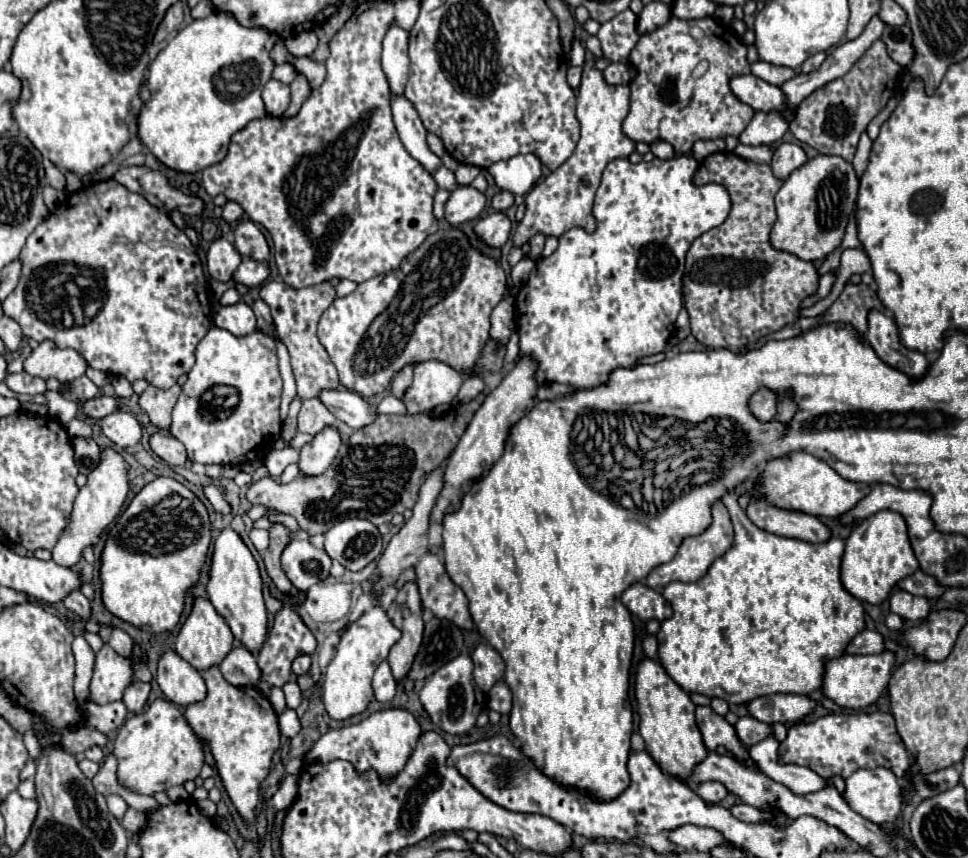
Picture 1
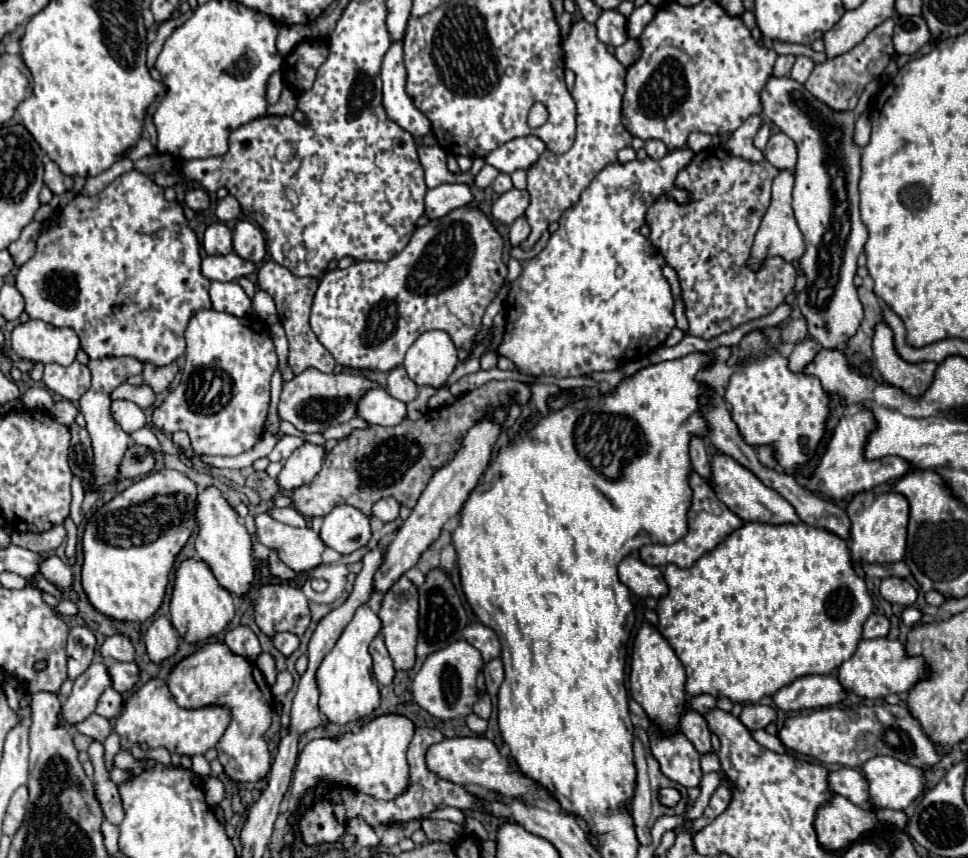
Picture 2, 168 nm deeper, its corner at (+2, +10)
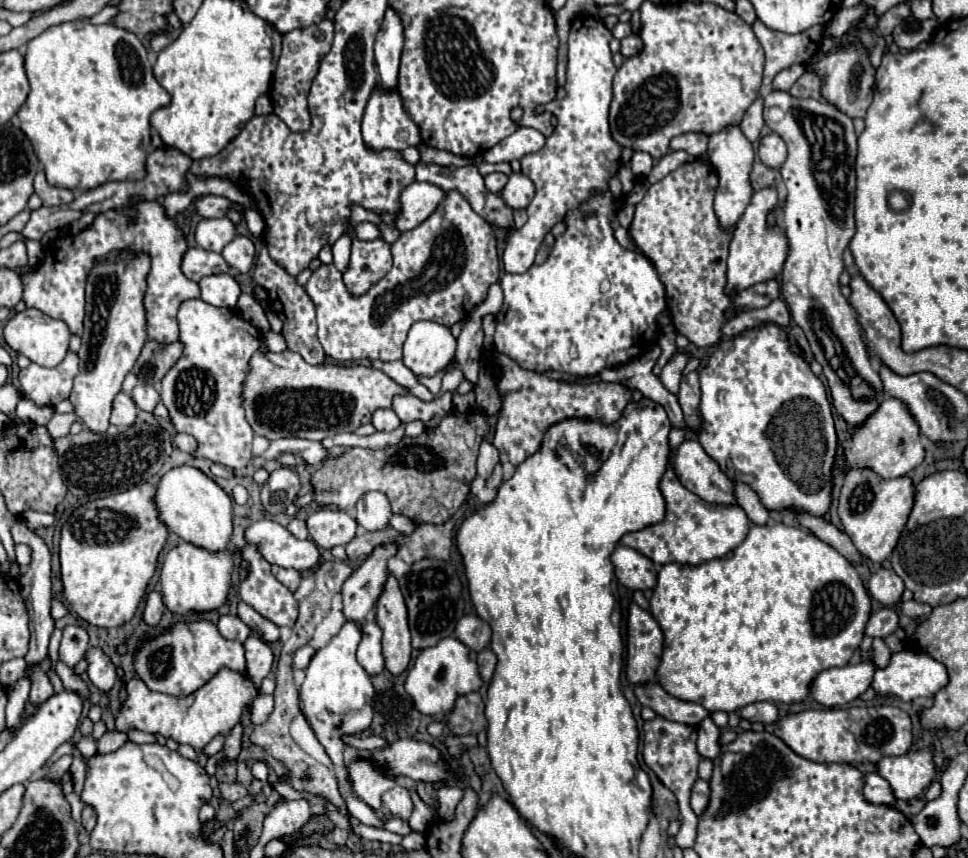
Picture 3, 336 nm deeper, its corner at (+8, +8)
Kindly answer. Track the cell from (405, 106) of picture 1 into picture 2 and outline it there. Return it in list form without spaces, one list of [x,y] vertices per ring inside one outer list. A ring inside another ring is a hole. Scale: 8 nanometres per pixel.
[[[417,147],[417,151],[419,151],[421,165],[425,167],[425,183],[429,189],[437,187],[441,183],[465,183],[471,187],[475,175],[485,165],[485,161],[481,157],[477,157],[469,171],[451,173],[447,167],[447,157],[445,157],[443,149],[439,149],[439,147]]]

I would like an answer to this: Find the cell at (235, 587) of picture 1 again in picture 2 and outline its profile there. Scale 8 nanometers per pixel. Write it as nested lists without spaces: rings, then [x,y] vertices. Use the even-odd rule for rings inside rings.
[[[211,485],[211,487],[201,489],[197,495],[195,519],[199,525],[197,539],[195,539],[197,557],[211,565],[215,577],[227,591],[243,597],[251,589],[255,573],[253,573],[253,565],[251,565],[251,535],[247,533],[239,515],[225,501],[221,491],[215,485]]]

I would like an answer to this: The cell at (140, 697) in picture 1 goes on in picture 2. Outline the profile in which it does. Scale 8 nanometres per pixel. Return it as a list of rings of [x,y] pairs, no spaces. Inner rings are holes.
[[[113,661],[109,667],[109,677],[111,677],[111,687],[117,689],[119,693],[129,691],[137,679],[139,679],[139,667],[135,663],[121,663],[121,661]]]

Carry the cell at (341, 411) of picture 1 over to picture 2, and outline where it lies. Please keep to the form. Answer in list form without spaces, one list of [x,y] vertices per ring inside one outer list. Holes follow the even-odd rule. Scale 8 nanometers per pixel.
[[[373,389],[359,401],[357,415],[371,425],[399,425],[405,419],[405,403],[393,399],[385,389]]]

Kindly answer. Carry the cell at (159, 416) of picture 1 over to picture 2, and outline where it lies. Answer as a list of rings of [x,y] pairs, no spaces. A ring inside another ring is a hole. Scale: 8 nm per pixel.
[[[177,361],[169,363],[169,365],[165,365],[165,367],[157,367],[157,365],[153,365],[153,363],[145,363],[145,365],[143,365],[143,379],[145,379],[145,383],[147,383],[155,393],[161,393],[161,391],[165,391],[165,389],[169,387],[169,383],[175,379],[177,371],[179,371],[179,363],[177,363]]]

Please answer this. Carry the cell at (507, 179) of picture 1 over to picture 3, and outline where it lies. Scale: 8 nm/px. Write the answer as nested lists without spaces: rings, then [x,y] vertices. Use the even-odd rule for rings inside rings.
[[[519,127],[511,137],[499,141],[495,147],[483,153],[487,163],[511,163],[513,159],[523,159],[529,153],[537,153],[545,145],[545,137],[527,127]]]

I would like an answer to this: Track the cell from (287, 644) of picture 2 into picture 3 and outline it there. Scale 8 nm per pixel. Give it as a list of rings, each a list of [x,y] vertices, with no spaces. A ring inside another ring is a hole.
[[[243,601],[239,603],[239,617],[245,625],[249,625],[255,633],[261,635],[263,641],[267,643],[277,643],[279,641],[279,627],[275,623],[271,623],[269,619],[261,617],[257,611],[253,611],[249,605],[245,605]]]

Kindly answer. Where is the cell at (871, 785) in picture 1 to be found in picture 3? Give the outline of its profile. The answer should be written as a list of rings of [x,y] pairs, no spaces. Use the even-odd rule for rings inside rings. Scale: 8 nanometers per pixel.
[[[929,749],[909,751],[901,757],[885,757],[877,763],[877,773],[887,779],[895,799],[919,797],[937,775]]]

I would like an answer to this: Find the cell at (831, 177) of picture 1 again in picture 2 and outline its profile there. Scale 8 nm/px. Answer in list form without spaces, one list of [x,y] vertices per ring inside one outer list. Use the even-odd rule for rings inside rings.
[[[779,171],[779,175],[773,179],[773,191],[771,191],[771,203],[763,215],[763,221],[757,229],[751,255],[747,259],[747,267],[751,271],[757,271],[759,265],[767,257],[781,257],[787,263],[795,263],[803,255],[803,235],[799,233],[799,227],[795,225],[795,215],[791,209],[791,189],[793,189],[793,173],[791,171]]]

